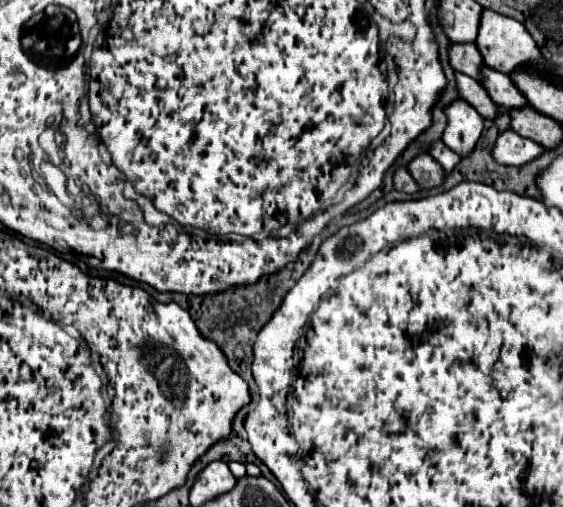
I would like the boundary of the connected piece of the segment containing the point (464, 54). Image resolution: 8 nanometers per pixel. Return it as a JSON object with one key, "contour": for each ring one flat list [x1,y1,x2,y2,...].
{"contour":[[451,44,449,62,461,74,467,74,475,80,483,78,481,68,485,64,483,64,483,56,475,44]]}

